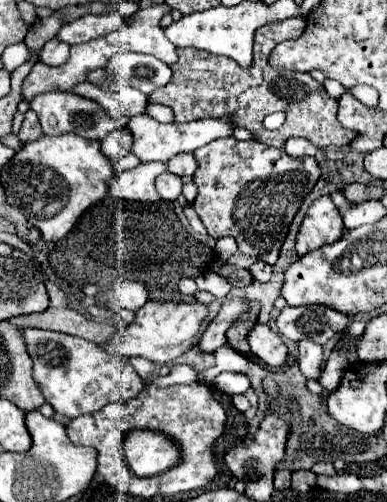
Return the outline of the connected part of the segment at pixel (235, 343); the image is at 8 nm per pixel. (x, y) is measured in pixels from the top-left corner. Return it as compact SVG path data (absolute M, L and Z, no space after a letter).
M249 301L249 309L247 313L243 313L243 317L239 317L229 329L227 329L227 343L249 355L249 345L247 345L247 335L249 335L249 327L253 325L253 321L257 321L257 315L259 315L259 305L257 301Z

